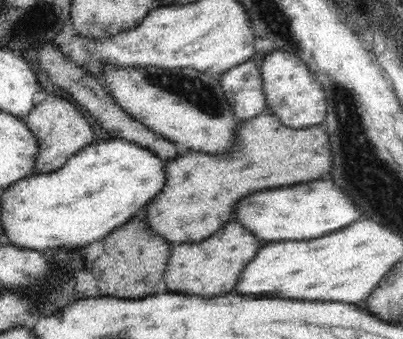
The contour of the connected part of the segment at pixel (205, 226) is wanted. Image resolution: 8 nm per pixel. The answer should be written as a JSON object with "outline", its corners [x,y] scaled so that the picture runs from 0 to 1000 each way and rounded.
{"outline":[[[658,324],[598,366],[586,428],[573,451],[529,457],[469,442],[454,460],[439,457],[432,469],[417,472],[409,549],[367,605],[367,625],[360,634],[362,667],[382,696],[404,699],[424,723],[484,720],[516,705],[558,667],[558,658],[581,649],[578,625],[588,584],[608,584],[608,572],[628,560],[667,560],[687,549],[782,531],[782,519],[816,513],[821,501],[826,466],[816,395],[806,389],[801,369],[769,375],[767,383],[732,383],[732,375],[707,375],[685,336]]]}

